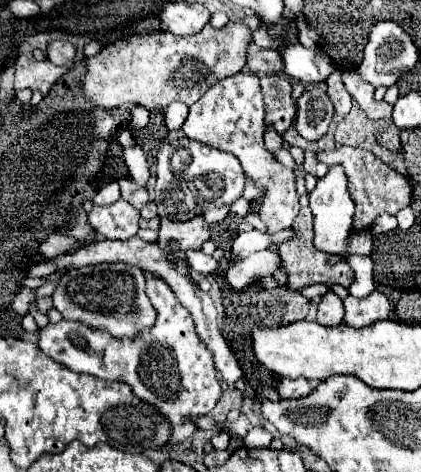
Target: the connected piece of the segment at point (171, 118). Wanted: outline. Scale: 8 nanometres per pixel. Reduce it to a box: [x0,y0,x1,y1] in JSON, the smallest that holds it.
[164,102,188,130]

